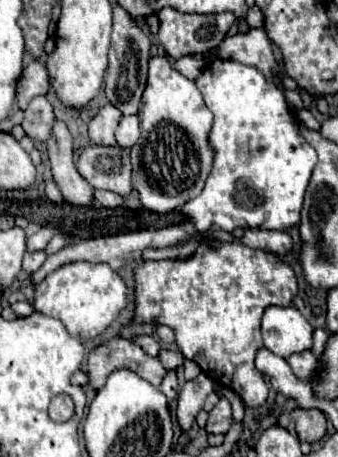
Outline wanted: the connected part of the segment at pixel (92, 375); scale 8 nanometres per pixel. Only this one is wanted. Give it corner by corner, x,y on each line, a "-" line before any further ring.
114,336
88,354
86,374
94,390
102,390
106,384
106,378
112,372
124,370
124,368
136,372
152,386
160,386
162,378
168,372
158,358
148,356
138,344
134,344
130,338
124,338
124,336

